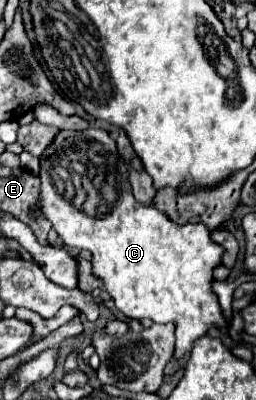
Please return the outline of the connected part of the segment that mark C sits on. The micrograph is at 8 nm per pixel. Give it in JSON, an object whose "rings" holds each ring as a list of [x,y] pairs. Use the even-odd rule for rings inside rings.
{"rings":[[[87,127],[85,131],[59,131],[57,137],[53,139],[53,143],[45,149],[45,153],[41,155],[41,171],[39,171],[39,179],[41,179],[41,195],[39,195],[39,201],[37,201],[37,207],[29,211],[29,219],[37,219],[37,217],[45,217],[53,229],[57,231],[57,235],[63,239],[63,243],[67,247],[75,247],[75,249],[87,249],[91,255],[93,255],[93,275],[97,275],[99,279],[103,279],[105,283],[105,291],[111,295],[111,299],[115,301],[115,307],[131,317],[131,319],[153,319],[155,323],[173,323],[175,325],[175,337],[177,337],[177,343],[175,343],[175,357],[181,359],[185,353],[191,351],[193,347],[193,341],[203,337],[207,333],[207,329],[211,325],[217,325],[221,331],[225,329],[225,319],[221,315],[221,307],[217,303],[217,295],[211,291],[211,281],[213,281],[213,267],[221,263],[221,255],[223,255],[223,247],[219,247],[219,243],[215,243],[211,237],[209,237],[209,229],[203,227],[203,223],[185,223],[185,225],[177,225],[175,221],[171,221],[167,215],[163,215],[159,209],[151,207],[151,205],[145,205],[145,203],[139,203],[135,201],[133,193],[131,193],[131,183],[129,183],[129,173],[127,173],[127,163],[121,159],[121,155],[117,153],[117,147],[115,147],[115,141],[109,137],[107,131],[103,129],[97,129],[97,127]],[[77,193],[83,195],[81,201],[75,201]]]}

